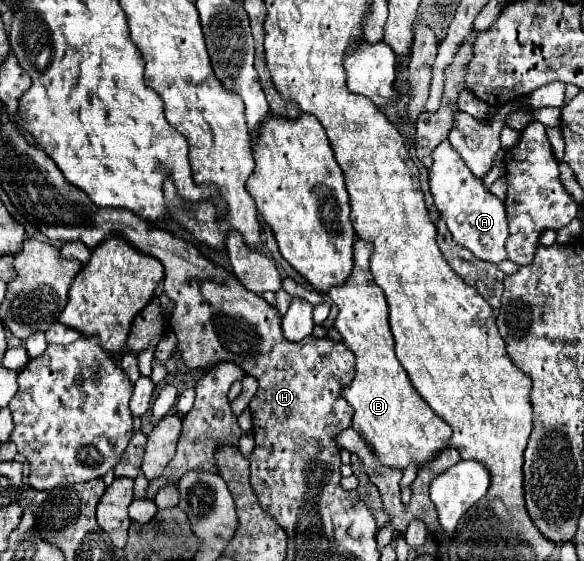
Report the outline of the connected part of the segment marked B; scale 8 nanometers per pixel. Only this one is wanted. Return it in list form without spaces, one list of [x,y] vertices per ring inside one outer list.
[[[355,239],[353,269],[343,285],[331,287],[327,297],[339,307],[333,327],[339,331],[343,345],[355,353],[355,379],[343,389],[341,397],[353,407],[351,427],[363,435],[365,443],[379,461],[393,469],[405,469],[409,463],[425,465],[437,451],[445,449],[451,439],[451,427],[441,419],[427,401],[415,391],[407,371],[395,355],[395,343],[389,329],[389,305],[385,293],[375,285],[369,263],[373,247],[369,241]]]

